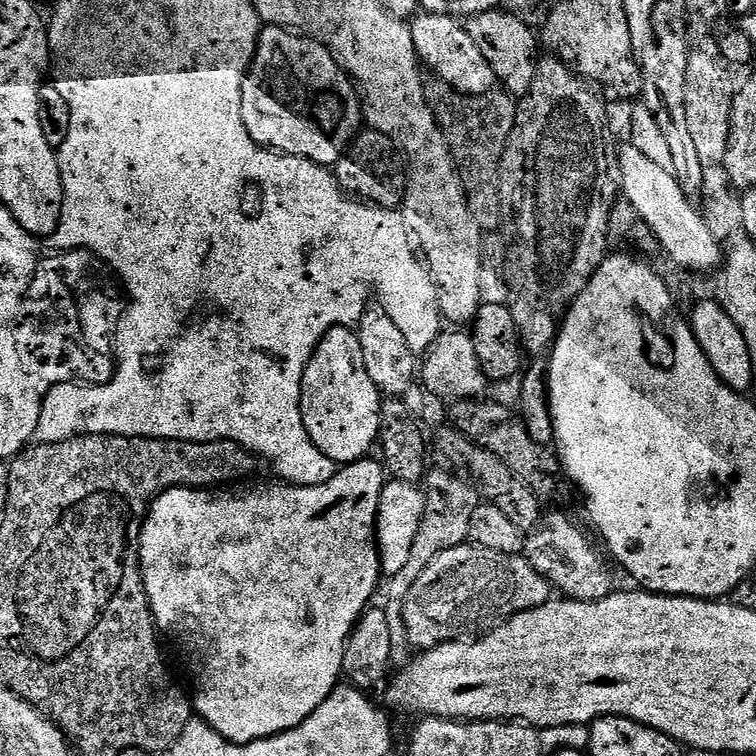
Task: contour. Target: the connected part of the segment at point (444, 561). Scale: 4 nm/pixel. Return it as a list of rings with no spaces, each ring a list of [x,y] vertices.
[[[471,542],[458,545],[457,548],[446,550],[422,570],[418,582],[406,594],[404,621],[408,643],[413,649],[427,650],[437,648],[439,644],[449,644],[451,640],[476,638],[503,624],[512,616],[522,614],[531,608],[542,606],[553,599],[554,588],[547,578],[536,572],[523,554],[502,554],[498,550],[486,550]]]

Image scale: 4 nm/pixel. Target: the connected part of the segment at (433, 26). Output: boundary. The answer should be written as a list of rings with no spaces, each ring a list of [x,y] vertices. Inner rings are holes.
[[[420,14],[411,21],[410,25],[419,63],[428,72],[429,70],[437,72],[434,74],[439,79],[460,84],[460,87],[469,95],[486,94],[497,87],[498,81],[490,62],[482,58],[482,50],[474,46],[474,38],[470,38],[467,27],[457,17]]]

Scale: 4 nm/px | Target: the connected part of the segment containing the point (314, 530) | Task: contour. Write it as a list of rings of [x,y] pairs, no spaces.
[[[365,458],[343,465],[336,471],[334,478],[330,478],[330,482],[318,486],[297,488],[287,482],[275,482],[228,486],[223,490],[171,488],[153,500],[140,535],[140,569],[152,616],[161,633],[173,632],[180,636],[180,644],[185,654],[192,656],[193,666],[201,667],[196,676],[194,712],[222,738],[234,744],[249,744],[290,730],[306,722],[306,718],[310,718],[310,714],[314,714],[314,710],[318,710],[318,706],[322,706],[322,702],[326,702],[326,698],[330,698],[332,691],[341,683],[344,647],[360,616],[373,603],[372,595],[376,587],[382,584],[380,549],[374,537],[376,515],[380,512],[380,495],[386,486],[386,469],[379,459],[372,459]]]

